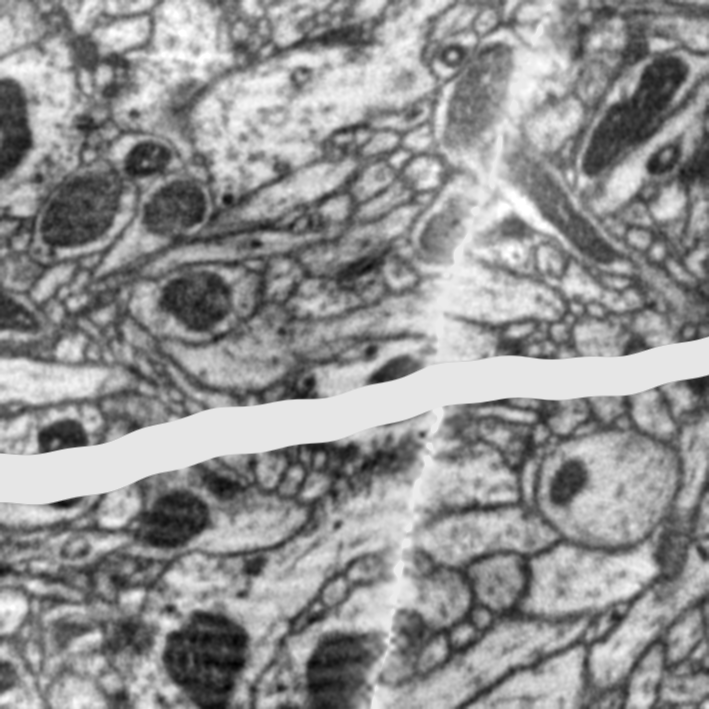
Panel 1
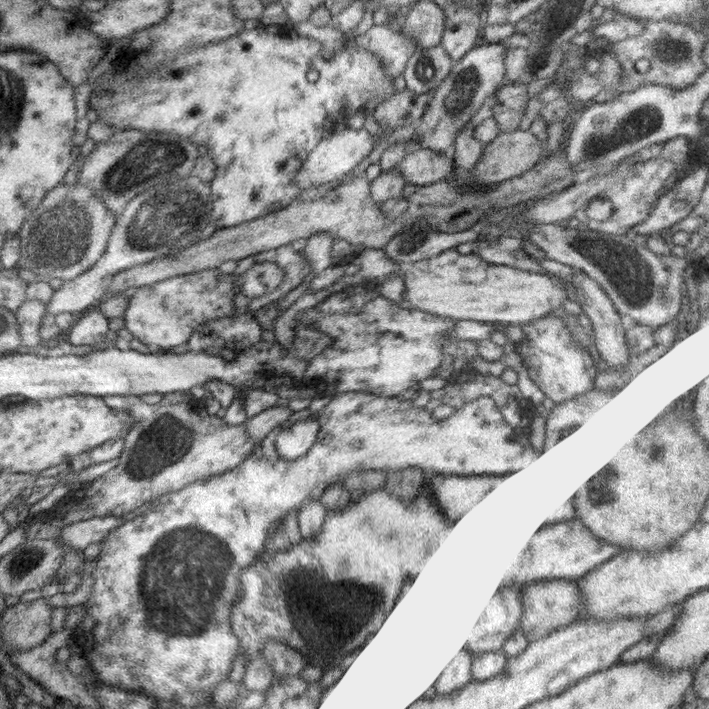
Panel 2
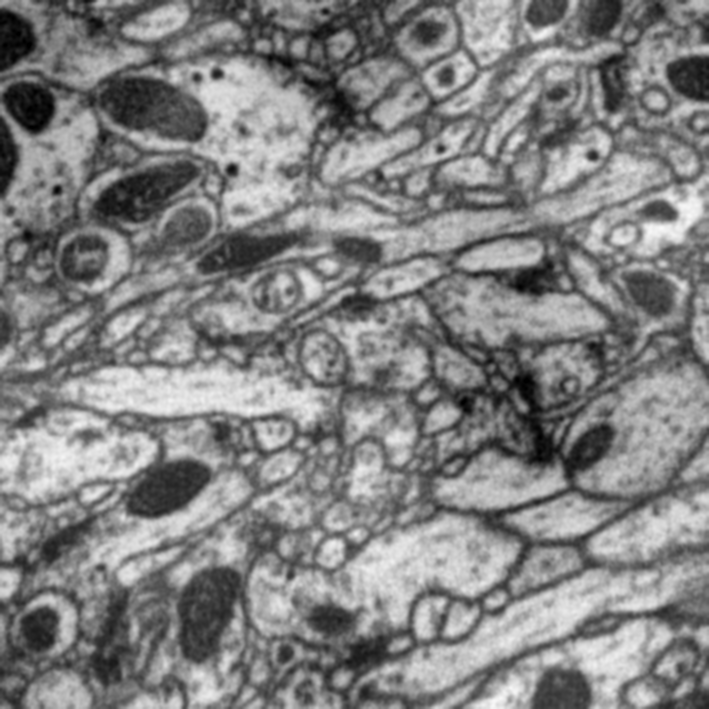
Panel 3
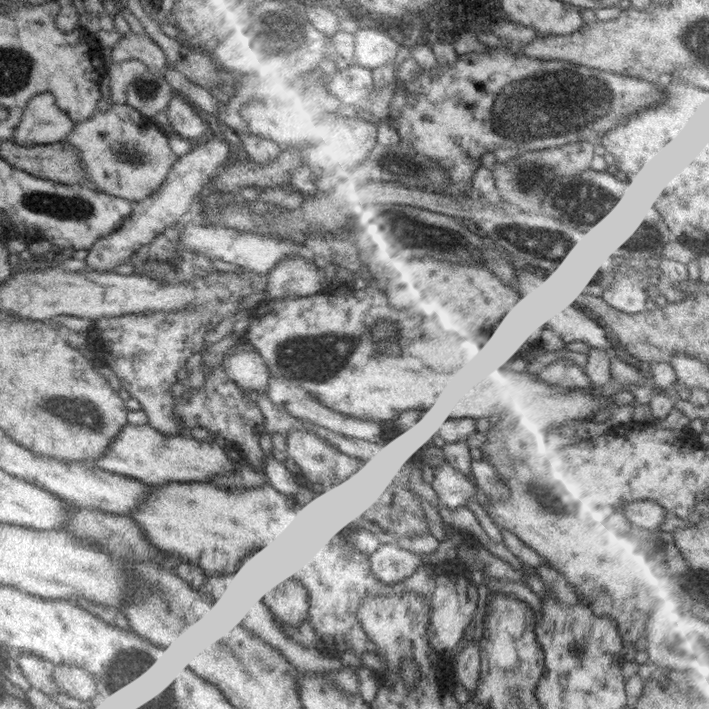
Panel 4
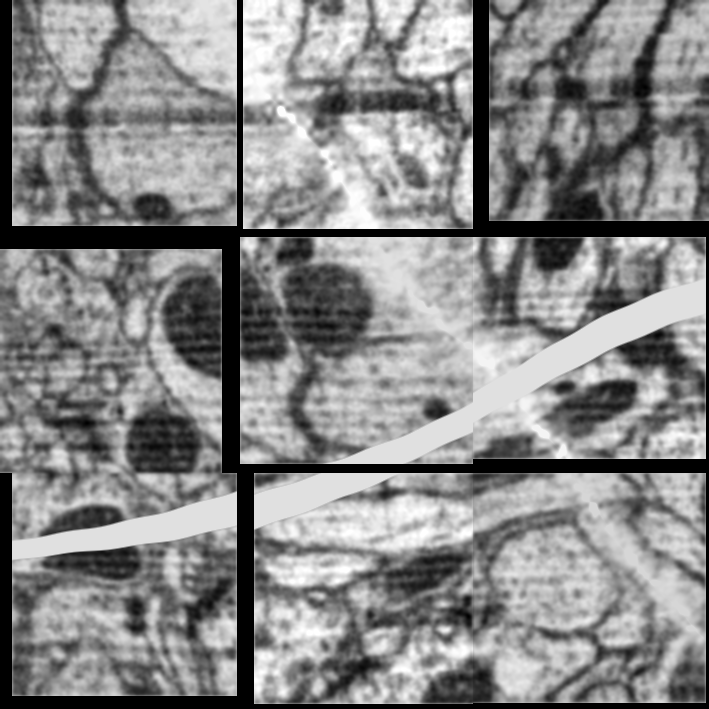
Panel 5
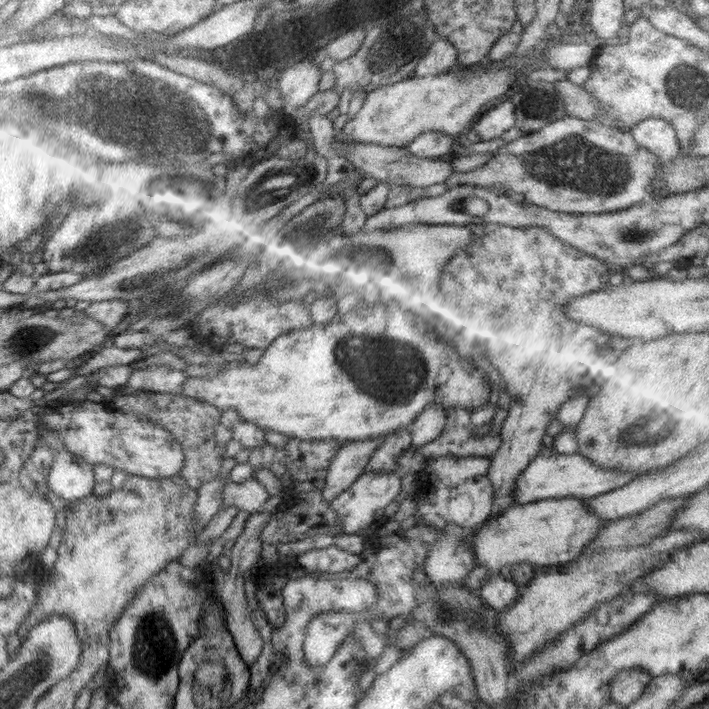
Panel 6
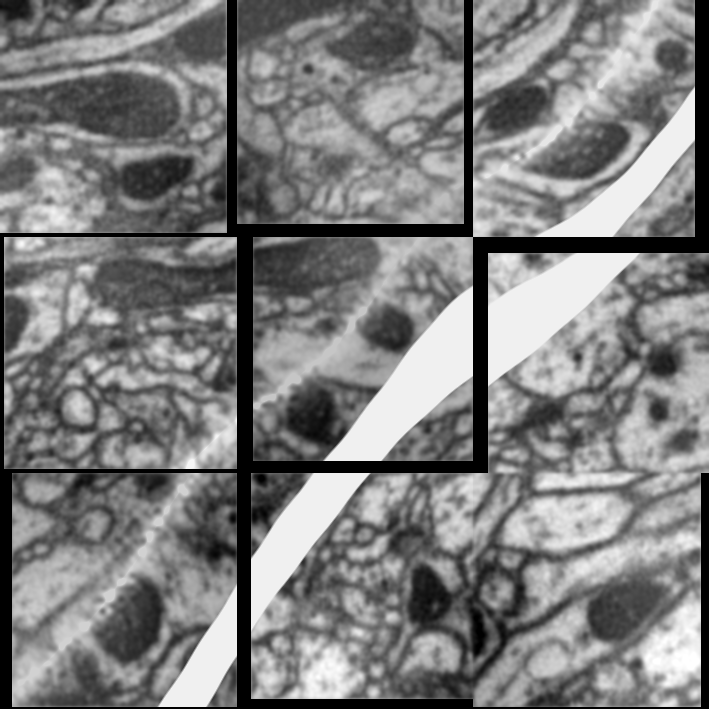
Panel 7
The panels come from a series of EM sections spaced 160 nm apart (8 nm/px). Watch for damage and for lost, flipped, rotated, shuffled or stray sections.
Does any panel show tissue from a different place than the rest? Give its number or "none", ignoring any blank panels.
5

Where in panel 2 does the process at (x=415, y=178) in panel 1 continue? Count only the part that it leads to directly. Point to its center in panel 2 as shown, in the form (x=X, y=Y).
(x=423, y=167)

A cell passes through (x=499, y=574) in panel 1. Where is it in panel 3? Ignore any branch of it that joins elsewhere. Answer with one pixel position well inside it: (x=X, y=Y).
(x=541, y=565)

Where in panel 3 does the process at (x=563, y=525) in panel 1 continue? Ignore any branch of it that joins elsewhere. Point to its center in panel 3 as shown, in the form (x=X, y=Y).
(x=629, y=444)

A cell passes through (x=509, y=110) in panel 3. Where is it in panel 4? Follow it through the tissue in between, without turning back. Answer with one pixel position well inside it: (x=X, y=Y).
(x=132, y=47)

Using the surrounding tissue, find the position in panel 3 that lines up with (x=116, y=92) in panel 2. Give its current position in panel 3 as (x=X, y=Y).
(x=134, y=106)

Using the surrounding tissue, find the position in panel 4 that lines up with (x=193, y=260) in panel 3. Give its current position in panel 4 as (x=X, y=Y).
(x=507, y=254)

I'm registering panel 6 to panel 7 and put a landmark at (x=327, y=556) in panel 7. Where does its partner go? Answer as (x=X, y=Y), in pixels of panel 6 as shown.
(x=300, y=566)

